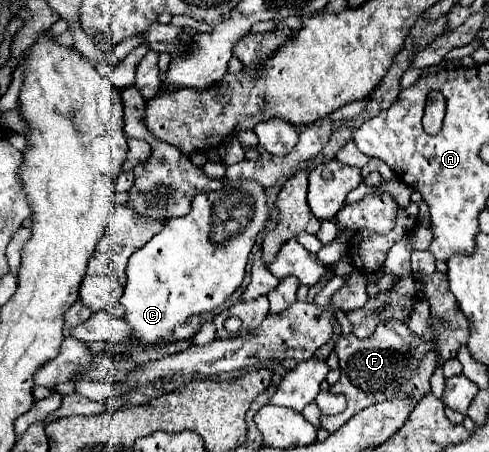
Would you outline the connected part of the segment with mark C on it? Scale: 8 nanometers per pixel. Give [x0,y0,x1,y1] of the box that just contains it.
[120,181,270,345]

